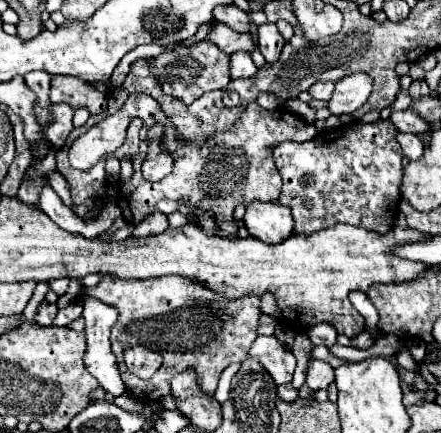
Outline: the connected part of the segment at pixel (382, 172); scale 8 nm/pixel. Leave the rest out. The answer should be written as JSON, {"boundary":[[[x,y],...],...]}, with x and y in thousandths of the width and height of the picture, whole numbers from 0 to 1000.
{"boundary":[[[880,275],[853,284],[798,279],[762,298],[735,298],[694,330],[635,330],[617,349],[644,418],[630,469],[662,483],[667,538],[707,538],[762,515],[794,515],[857,538],[884,533],[902,497],[916,409],[912,339],[898,312],[902,298]]]}

